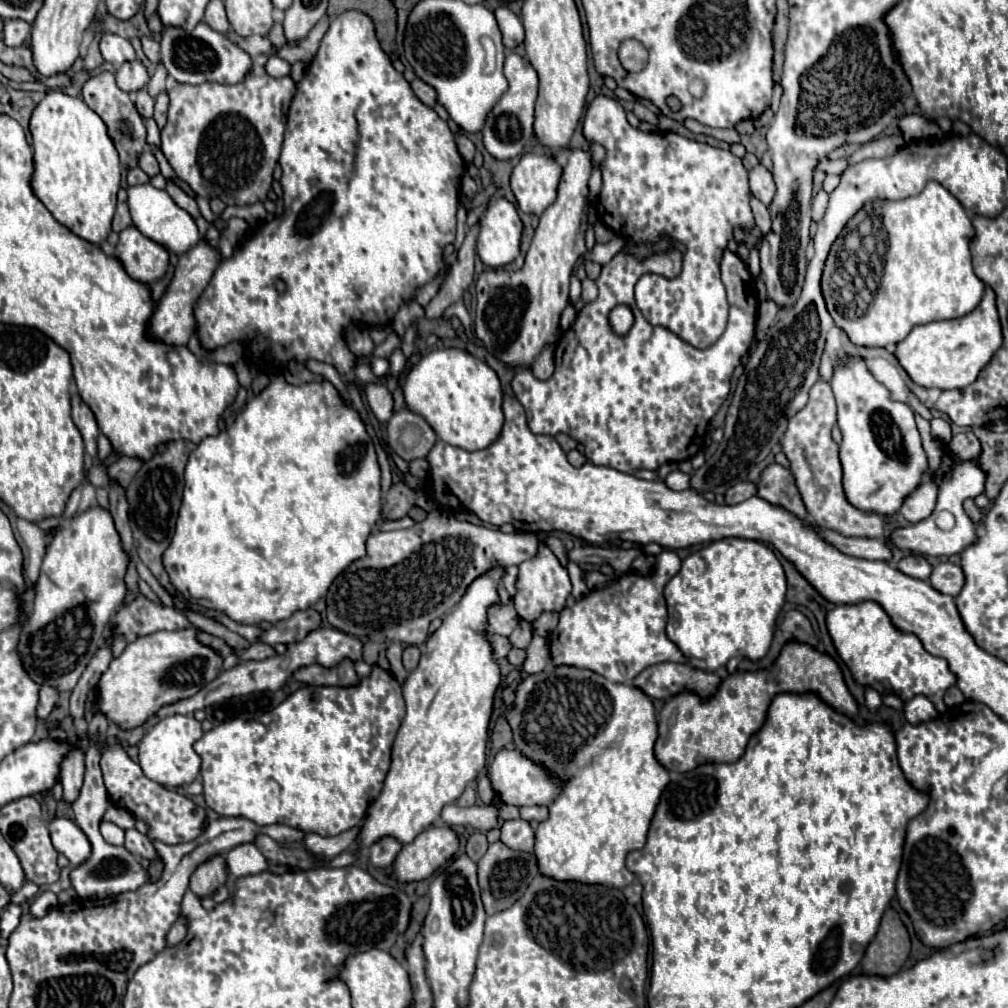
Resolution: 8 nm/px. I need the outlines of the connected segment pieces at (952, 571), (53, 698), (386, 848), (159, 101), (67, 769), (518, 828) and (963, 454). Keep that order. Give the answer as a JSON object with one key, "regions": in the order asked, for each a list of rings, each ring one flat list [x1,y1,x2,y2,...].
{"regions":[[[944,562,944,564,938,564,934,570,932,570,932,576,930,576,930,584,942,592,942,594,950,594,950,596,958,596,958,592,962,590,962,584,964,584,964,572,958,564,952,564,952,562]],[[44,684,44,686,42,686,42,690,40,690,38,718,46,718,46,716,48,716,48,714,54,710,54,706,56,706,58,698,60,698,58,688,50,688,50,684]],[[382,838,370,846,370,864,378,870,386,870,394,864,400,850,402,850,400,842,396,842,394,838]],[[160,92,156,96,156,106,154,106,154,120,160,130,166,124,166,112,168,112,168,96,166,96,166,92]],[[72,750,64,764,62,764,62,788,64,788,64,800,72,806,78,798,78,788,82,788,84,778,84,756,80,750]],[[508,820,502,824,502,842,518,852,532,852,534,830,526,820]],[[966,432,966,434,956,434,950,442,950,448,954,450,954,454,958,454,958,458,962,460,974,460,982,454,982,444,976,438,974,432]]]}

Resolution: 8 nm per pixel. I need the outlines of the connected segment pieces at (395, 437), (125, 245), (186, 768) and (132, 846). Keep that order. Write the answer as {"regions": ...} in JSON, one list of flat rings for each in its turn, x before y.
{"regions":[[[404,408,398,410,386,424,388,446,394,454,406,462,416,458,426,458,430,448,436,444,438,436,430,424,416,412]],[[130,226,120,232,116,258,124,264,126,272,132,278,152,284,164,276,170,264,170,250,146,238,136,226]],[[182,714,162,718,140,740,140,744,138,744,140,762,138,764,150,780,154,780,166,788,178,788,178,786,190,784,200,774,200,756,194,752,194,742,200,738,202,738,202,728,196,718,182,716]],[[136,828,126,830,126,842,124,842,124,846,126,846,132,854,142,856,142,858,148,858,148,860,152,860,154,854,156,854,150,838,148,838,146,834,140,834]]]}

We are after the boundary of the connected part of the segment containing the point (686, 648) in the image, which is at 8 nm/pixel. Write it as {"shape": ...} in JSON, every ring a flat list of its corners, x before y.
{"shape":[[722,538,706,544,682,560,680,572,664,588,668,604,668,638,680,648,690,664,704,672,716,672,732,656,744,654,750,660,762,658,772,642,774,622,786,598,786,574,772,548,758,540]]}

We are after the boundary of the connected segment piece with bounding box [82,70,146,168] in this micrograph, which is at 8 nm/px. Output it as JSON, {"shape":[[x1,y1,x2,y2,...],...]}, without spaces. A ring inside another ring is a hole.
{"shape":[[104,70,96,76,92,76,84,86,82,86,82,98,84,102,106,122,108,126,108,134,116,144,116,150,120,154,120,164,124,168,136,168,138,166,138,156,146,146,146,128,144,128,144,120,140,118,138,110,134,108,134,100,130,98,130,94,122,92,116,86,116,78,112,72]]}

